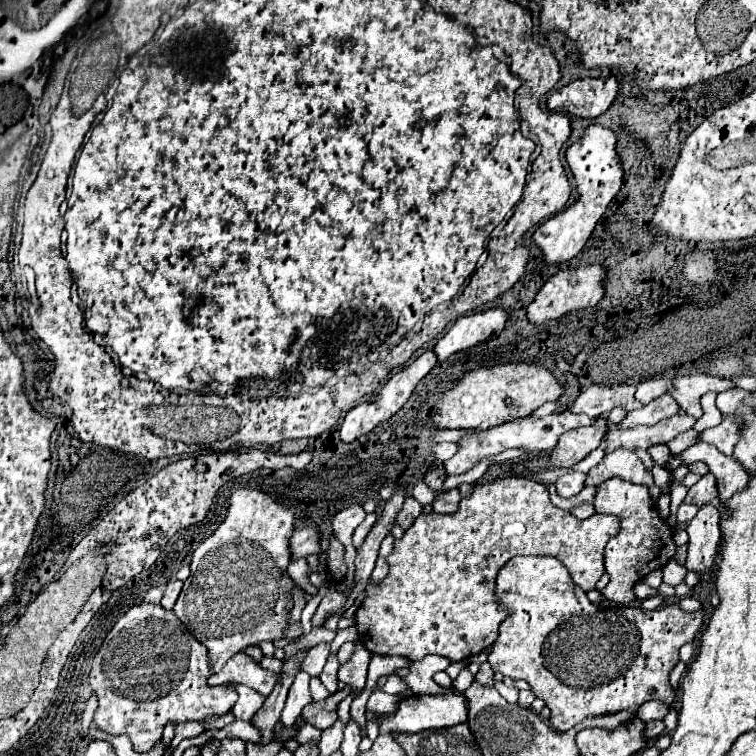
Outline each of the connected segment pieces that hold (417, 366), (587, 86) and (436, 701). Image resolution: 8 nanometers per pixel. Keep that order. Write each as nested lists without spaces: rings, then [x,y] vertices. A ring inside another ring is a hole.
[[[427,349],[427,351],[425,351],[421,357],[417,357],[411,365],[403,367],[401,371],[397,371],[397,373],[383,385],[383,389],[381,389],[377,401],[373,401],[373,403],[361,403],[361,405],[353,407],[353,409],[345,415],[345,419],[343,419],[343,425],[341,425],[341,439],[347,441],[347,443],[351,443],[351,441],[355,441],[357,437],[367,435],[367,433],[369,433],[371,429],[375,429],[379,423],[391,419],[391,417],[405,405],[405,401],[407,401],[409,395],[413,393],[415,385],[435,367],[437,355],[433,355],[433,353],[435,353],[433,349]]]
[[[615,75],[609,77],[589,77],[573,81],[557,91],[553,91],[547,99],[547,107],[553,111],[567,111],[577,117],[599,117],[609,109],[619,91],[619,81]]]
[[[411,695],[403,699],[395,713],[381,719],[381,733],[441,729],[467,721],[465,695]]]

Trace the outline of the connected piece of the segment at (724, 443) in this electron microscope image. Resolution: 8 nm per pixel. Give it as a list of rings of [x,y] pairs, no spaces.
[[[725,417],[721,425],[703,431],[701,441],[707,441],[715,447],[723,447],[725,455],[733,455],[733,447],[739,435],[741,435],[741,423],[735,417]]]

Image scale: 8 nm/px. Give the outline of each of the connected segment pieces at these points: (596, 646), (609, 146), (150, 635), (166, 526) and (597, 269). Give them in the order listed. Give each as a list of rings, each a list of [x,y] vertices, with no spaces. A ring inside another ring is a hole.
[[[513,557],[507,561],[499,571],[495,597],[511,609],[511,615],[501,623],[499,637],[489,653],[489,665],[505,677],[525,679],[533,695],[543,699],[551,709],[549,723],[561,733],[587,717],[613,715],[623,709],[637,713],[645,701],[659,699],[671,705],[675,691],[669,683],[669,673],[679,661],[679,647],[693,641],[703,625],[703,611],[687,613],[679,605],[645,611],[611,601],[591,603],[555,557]]]
[[[589,125],[585,135],[567,149],[565,157],[567,157],[571,173],[575,175],[579,199],[573,205],[569,205],[565,211],[547,219],[535,231],[533,241],[543,251],[547,263],[559,265],[563,261],[573,259],[583,249],[583,245],[587,243],[591,233],[595,231],[595,225],[603,217],[607,205],[619,193],[619,189],[623,185],[623,165],[619,163],[615,143],[617,143],[617,137],[613,135],[611,129],[601,127],[601,125]]]
[[[151,603],[135,605],[135,607],[131,607],[131,609],[111,627],[111,631],[109,631],[109,633],[105,635],[105,639],[103,639],[101,649],[99,649],[97,655],[93,657],[93,667],[91,667],[91,673],[89,673],[89,685],[93,687],[95,695],[99,697],[99,707],[97,707],[97,711],[95,711],[95,719],[93,719],[93,721],[97,723],[99,729],[103,729],[103,731],[107,731],[107,733],[111,733],[111,735],[127,735],[127,737],[131,739],[135,751],[139,751],[139,753],[149,751],[149,749],[155,745],[155,741],[161,739],[163,727],[165,727],[169,721],[173,721],[173,723],[203,721],[203,719],[209,717],[209,715],[223,715],[223,713],[227,713],[229,709],[233,709],[233,705],[235,705],[235,701],[237,701],[237,691],[235,691],[235,687],[207,687],[207,679],[209,679],[209,677],[211,677],[211,669],[209,669],[209,657],[207,657],[205,645],[201,645],[201,643],[185,629],[185,625],[177,619],[177,615],[175,615],[173,611],[167,611],[167,609],[163,609],[161,605],[151,605]]]
[[[229,451],[229,453],[191,455],[187,459],[179,459],[177,463],[167,465],[157,475],[153,475],[147,483],[143,483],[141,487],[131,491],[127,497],[123,497],[115,505],[115,509],[95,529],[91,529],[89,535],[85,535],[83,541],[70,552],[62,569],[54,577],[53,581],[57,581],[75,561],[79,561],[83,557],[83,553],[87,553],[89,549],[97,549],[99,543],[103,543],[103,541],[113,543],[109,557],[105,557],[109,561],[109,569],[107,569],[105,577],[101,579],[101,585],[93,591],[93,595],[89,597],[89,601],[85,603],[81,613],[77,613],[77,617],[57,635],[55,643],[49,647],[43,667],[41,667],[41,683],[57,685],[59,673],[67,661],[71,647],[75,645],[80,633],[91,621],[93,615],[97,613],[97,609],[103,603],[107,603],[107,599],[111,597],[113,591],[121,589],[137,573],[149,569],[157,561],[157,557],[159,557],[161,549],[167,545],[167,541],[179,529],[203,521],[207,511],[213,505],[213,499],[215,499],[219,487],[223,487],[227,481],[231,481],[239,475],[245,475],[245,473],[251,473],[257,469],[269,468],[272,471],[283,469],[283,467],[303,469],[305,465],[309,465],[311,457],[313,457],[311,451],[303,451],[297,455],[279,455],[279,453],[269,451],[249,451],[249,453]]]
[[[593,263],[593,265],[583,265],[579,269],[563,269],[557,271],[553,277],[547,279],[547,283],[541,287],[541,291],[537,293],[535,301],[527,307],[527,317],[531,323],[545,323],[549,319],[559,319],[565,313],[573,311],[573,309],[585,309],[585,307],[595,307],[601,297],[605,295],[605,277],[607,277],[607,269],[601,263]]]

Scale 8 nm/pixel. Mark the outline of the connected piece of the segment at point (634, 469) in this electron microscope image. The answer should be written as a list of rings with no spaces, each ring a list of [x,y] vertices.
[[[615,449],[603,457],[599,465],[595,465],[585,479],[585,485],[601,485],[605,479],[611,477],[621,477],[631,483],[644,484],[650,488],[651,497],[657,501],[661,490],[655,485],[653,476],[649,469],[639,461],[639,457],[633,451],[627,449]]]

